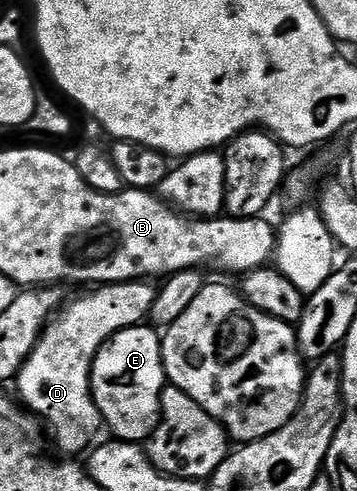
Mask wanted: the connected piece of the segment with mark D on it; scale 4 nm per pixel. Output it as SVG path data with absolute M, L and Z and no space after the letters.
M147 279L119 281L115 285L95 287L84 292L87 293L84 297L79 297L76 301L69 302L68 305L66 302L43 326L38 343L19 368L17 397L42 422L50 444L52 441L63 452L60 454L75 455L71 453L79 453L83 448L86 450L96 440L94 439L95 432L101 429L103 416L99 414L95 396L91 393L91 362L94 361L97 351L113 334L120 333L122 329L128 329L134 325L144 324L148 320L156 292L156 286Z

